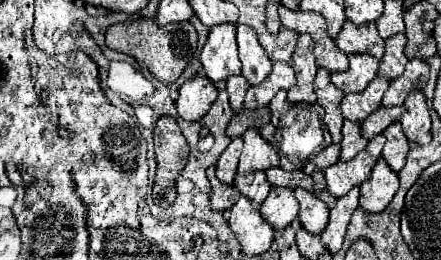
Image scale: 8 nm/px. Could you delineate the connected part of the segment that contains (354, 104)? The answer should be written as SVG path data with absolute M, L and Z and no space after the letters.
M374 78L364 92L346 94L340 104L344 118L354 120L354 122L362 122L366 116L370 116L374 110L380 108L386 88L388 88L388 80Z

